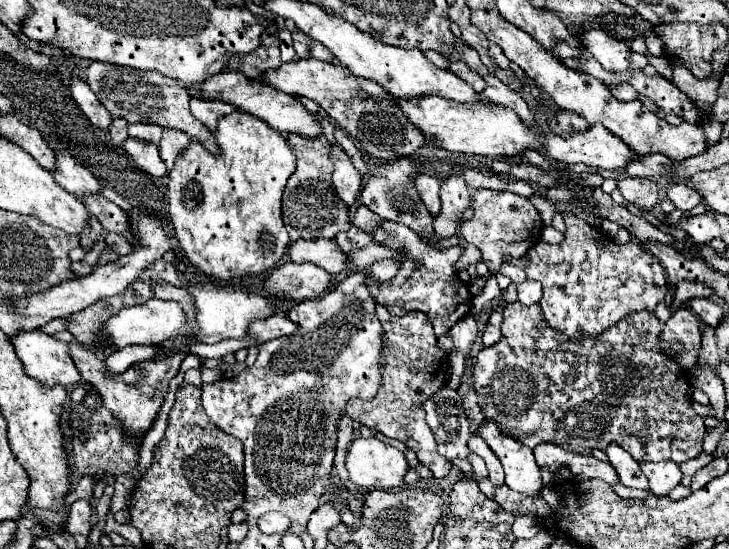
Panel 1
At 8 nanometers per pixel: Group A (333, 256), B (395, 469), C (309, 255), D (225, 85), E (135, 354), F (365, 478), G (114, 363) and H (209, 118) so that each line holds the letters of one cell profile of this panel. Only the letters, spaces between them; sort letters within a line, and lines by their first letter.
A C
B F
D
E G
H

